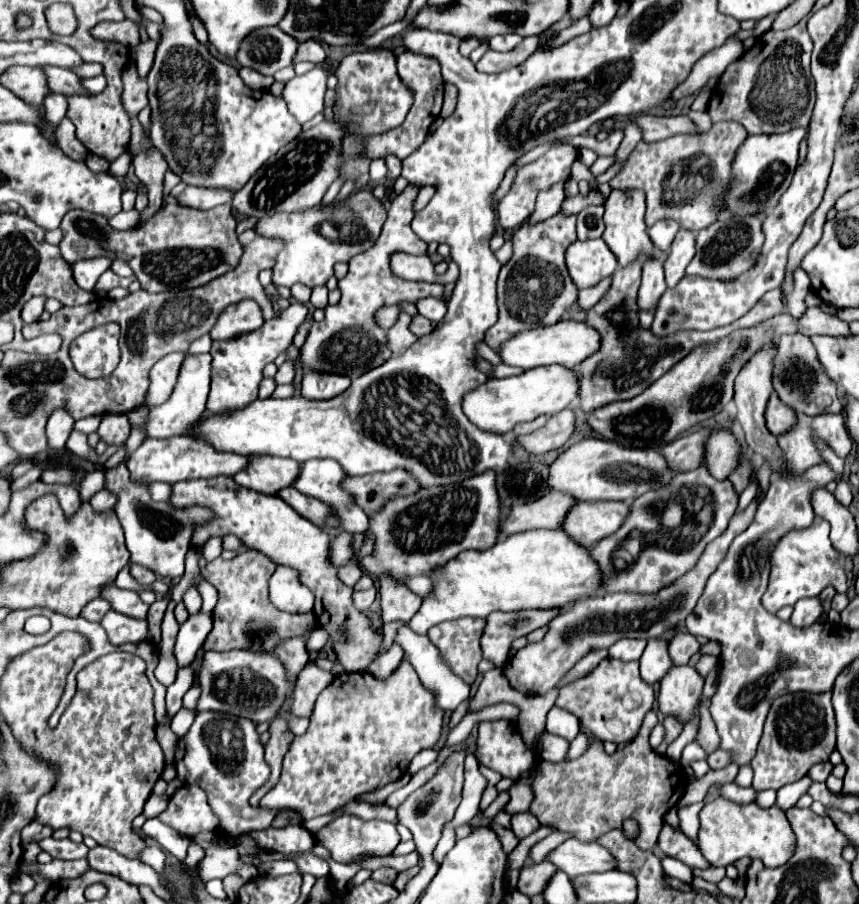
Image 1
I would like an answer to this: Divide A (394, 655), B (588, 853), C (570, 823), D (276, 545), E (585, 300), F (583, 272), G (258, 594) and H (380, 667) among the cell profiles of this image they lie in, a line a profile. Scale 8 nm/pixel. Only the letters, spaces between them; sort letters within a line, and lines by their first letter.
A H
B
C
D
E
F
G

